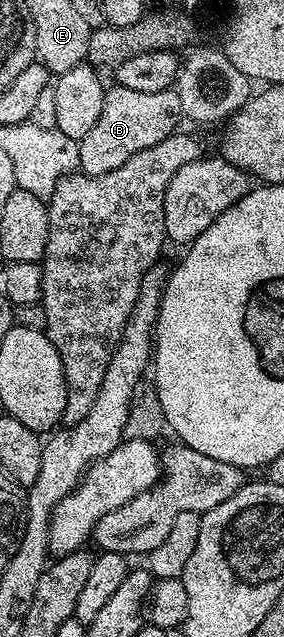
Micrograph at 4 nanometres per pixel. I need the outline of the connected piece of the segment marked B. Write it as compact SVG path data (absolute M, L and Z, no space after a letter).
M120 84L108 87L103 93L101 115L93 130L89 130L89 134L79 141L78 171L85 176L109 174L109 170L125 166L133 154L141 154L141 150L149 150L149 146L165 142L165 138L172 136L180 127L179 120L183 119L181 100L174 87L157 90L157 94L129 90L129 86Z

